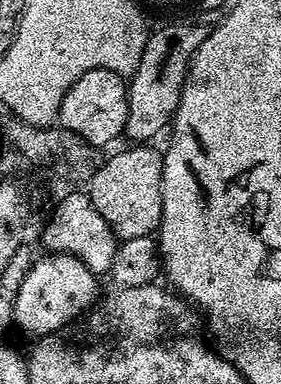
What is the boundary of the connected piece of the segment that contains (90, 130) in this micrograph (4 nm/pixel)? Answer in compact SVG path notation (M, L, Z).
M94 68L77 82L65 94L59 107L58 123L79 135L85 143L94 146L111 144L118 136L124 135L123 127L127 121L127 85L128 81L113 70Z

